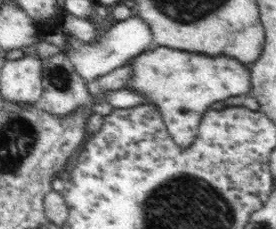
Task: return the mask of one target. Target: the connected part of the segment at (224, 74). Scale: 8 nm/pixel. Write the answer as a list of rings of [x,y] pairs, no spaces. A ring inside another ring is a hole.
[[[154,45],[127,62],[134,75],[126,88],[143,93],[146,105],[162,111],[164,124],[177,147],[186,149],[198,137],[198,129],[206,111],[212,104],[224,102],[228,97],[245,97],[252,85],[250,68],[230,56],[208,56],[179,49]]]

